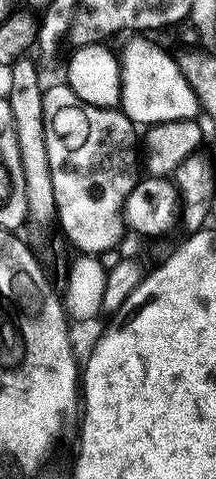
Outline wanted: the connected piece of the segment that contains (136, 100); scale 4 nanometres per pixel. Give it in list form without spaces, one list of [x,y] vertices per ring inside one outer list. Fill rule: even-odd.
[[[129,36],[125,47],[119,50],[121,63],[121,101],[119,109],[125,113],[132,122],[148,128],[157,122],[196,119],[199,114],[195,92],[187,84],[183,72],[179,72],[176,57],[168,54],[161,46],[156,46],[149,36]]]

